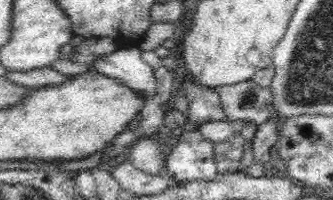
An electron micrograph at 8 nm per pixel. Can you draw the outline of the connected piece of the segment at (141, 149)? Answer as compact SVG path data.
M138 139L129 149L129 157L134 168L146 175L158 176L164 171L163 165L166 159L161 146L152 139Z

